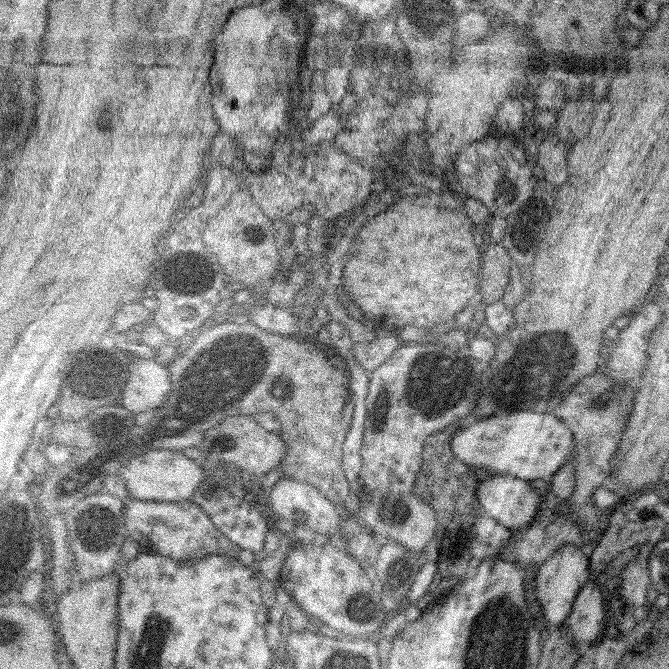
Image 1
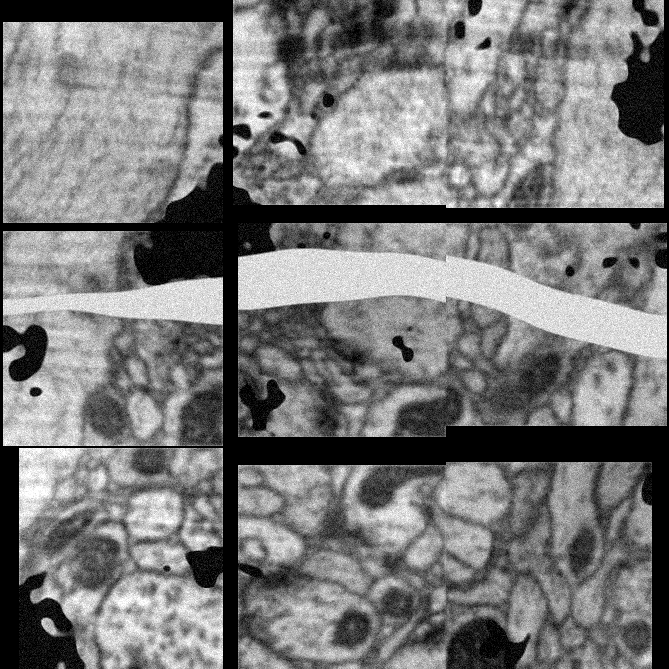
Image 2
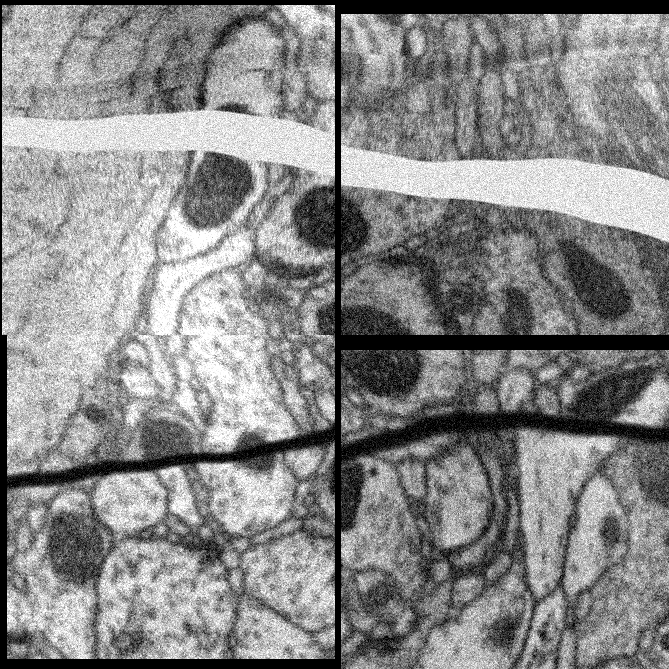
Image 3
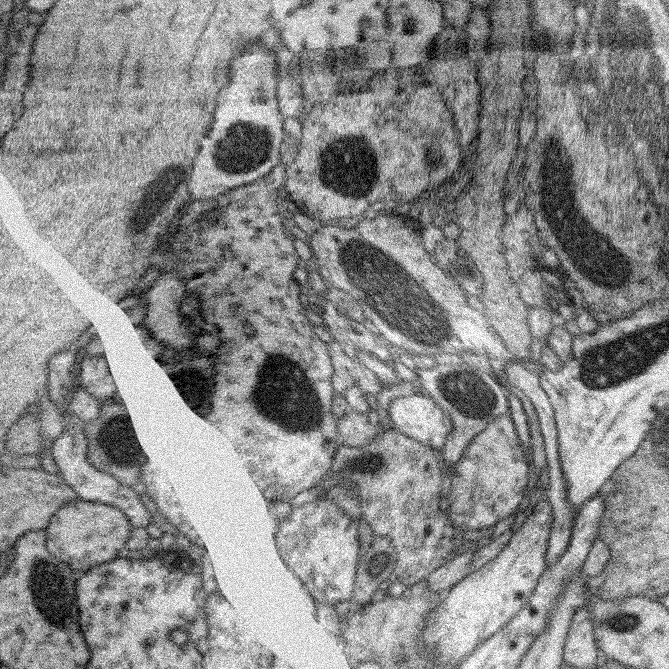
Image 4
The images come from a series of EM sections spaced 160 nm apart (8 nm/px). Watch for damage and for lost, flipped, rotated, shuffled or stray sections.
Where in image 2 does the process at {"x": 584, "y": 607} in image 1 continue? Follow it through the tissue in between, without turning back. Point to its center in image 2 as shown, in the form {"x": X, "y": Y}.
{"x": 551, "y": 647}

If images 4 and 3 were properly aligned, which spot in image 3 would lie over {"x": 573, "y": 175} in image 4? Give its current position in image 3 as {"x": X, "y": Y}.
{"x": 568, "y": 221}

